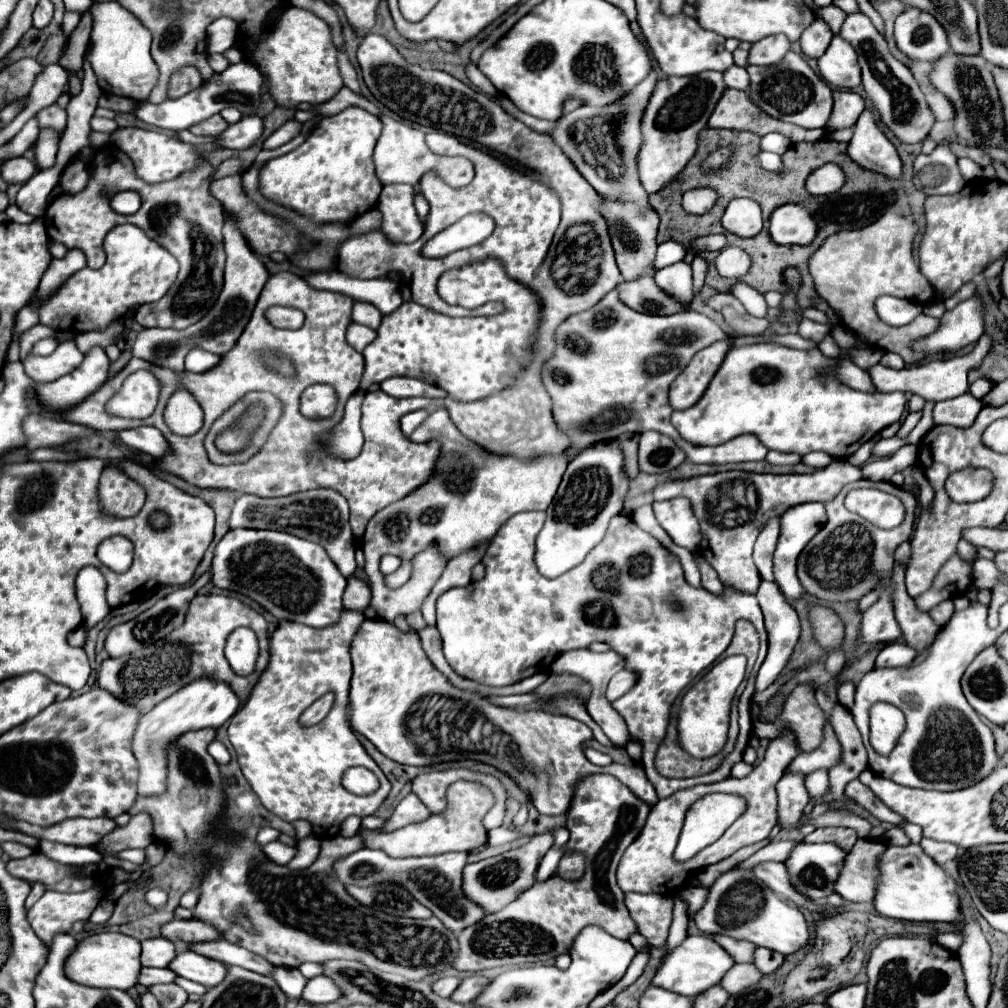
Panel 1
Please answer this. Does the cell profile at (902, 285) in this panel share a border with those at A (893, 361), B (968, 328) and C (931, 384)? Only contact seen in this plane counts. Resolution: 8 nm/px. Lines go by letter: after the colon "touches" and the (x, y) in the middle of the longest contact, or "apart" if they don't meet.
A: touches (898, 354)
B: touches (923, 337)
C: touches (918, 364)

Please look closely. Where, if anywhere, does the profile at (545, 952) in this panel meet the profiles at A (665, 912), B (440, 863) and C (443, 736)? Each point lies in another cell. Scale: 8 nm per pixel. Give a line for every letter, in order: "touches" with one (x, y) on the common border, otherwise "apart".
A: touches (629, 913)
B: touches (474, 923)
C: touches (616, 778)

